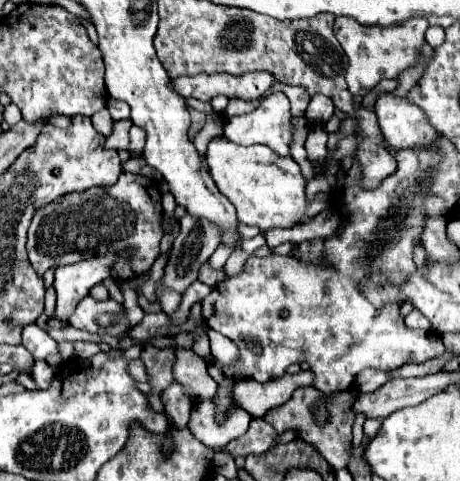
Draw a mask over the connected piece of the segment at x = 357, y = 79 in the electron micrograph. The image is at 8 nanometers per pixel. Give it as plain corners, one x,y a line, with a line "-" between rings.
336,17
334,35
350,59
346,81
352,95
364,97
384,77
388,79
398,77
408,67
414,67
420,59
420,49
426,43
426,37
424,37
426,29
428,29
428,21
424,21
422,17
410,19
404,25
392,25
392,27
378,27
378,25
364,27
358,21
352,21
350,17

